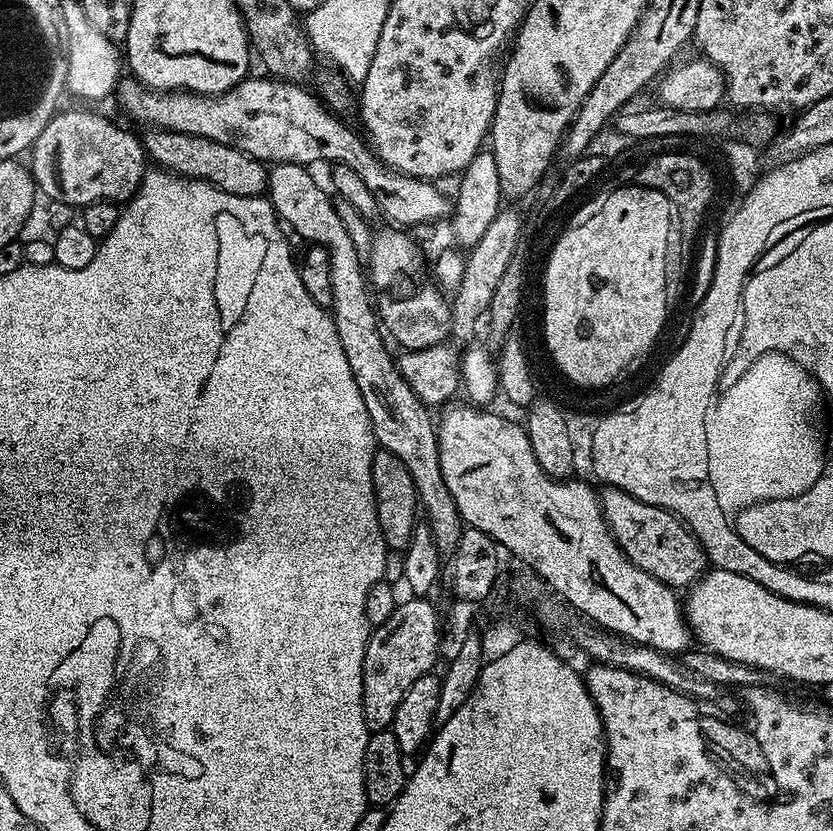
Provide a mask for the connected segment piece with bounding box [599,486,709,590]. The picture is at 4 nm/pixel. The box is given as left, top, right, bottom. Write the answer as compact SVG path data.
M608 486L603 490L605 492L599 493L600 508L604 511L608 528L622 554L626 554L638 570L646 570L646 574L658 578L658 582L673 590L687 590L704 575L709 567L704 548L680 517L666 509L648 505L622 489Z

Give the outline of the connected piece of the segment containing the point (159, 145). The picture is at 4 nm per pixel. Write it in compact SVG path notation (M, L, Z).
M152 128L148 133L143 133L142 143L145 148L147 157L158 163L161 169L170 171L176 175L190 177L192 180L206 181L208 184L214 185L218 189L238 197L252 197L263 195L267 191L268 170L267 167L257 159L250 155L238 151L229 145L220 144L212 139L202 137L200 135L189 135L188 133L179 133L168 129Z

